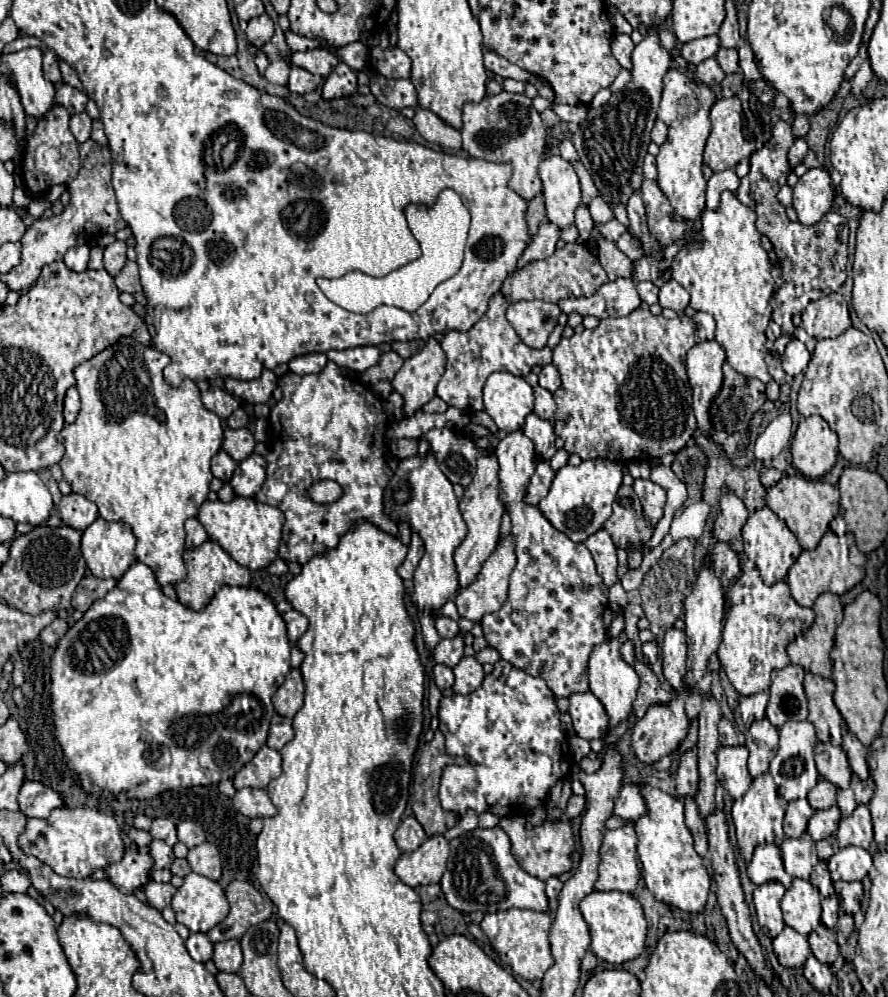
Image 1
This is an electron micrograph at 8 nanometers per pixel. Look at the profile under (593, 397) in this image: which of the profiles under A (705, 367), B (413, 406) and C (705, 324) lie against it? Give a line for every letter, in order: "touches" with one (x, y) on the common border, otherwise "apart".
A: touches (689, 385)
B: apart
C: touches (695, 329)

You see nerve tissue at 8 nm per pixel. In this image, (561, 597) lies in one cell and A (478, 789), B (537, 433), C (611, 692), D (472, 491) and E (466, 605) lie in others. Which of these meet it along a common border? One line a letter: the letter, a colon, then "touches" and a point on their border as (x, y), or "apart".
A: touches (531, 675)
B: touches (532, 442)
C: touches (588, 661)
D: touches (499, 481)
E: touches (509, 578)

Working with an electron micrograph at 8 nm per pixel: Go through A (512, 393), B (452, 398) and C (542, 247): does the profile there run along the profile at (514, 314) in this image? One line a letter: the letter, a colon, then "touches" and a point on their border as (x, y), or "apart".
A: apart
B: touches (518, 335)
C: apart

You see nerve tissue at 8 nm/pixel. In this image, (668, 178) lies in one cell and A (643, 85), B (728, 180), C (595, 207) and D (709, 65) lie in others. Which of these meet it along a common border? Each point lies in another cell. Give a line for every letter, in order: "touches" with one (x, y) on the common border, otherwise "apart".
A: touches (660, 98)
B: touches (705, 192)
C: apart
D: touches (703, 83)

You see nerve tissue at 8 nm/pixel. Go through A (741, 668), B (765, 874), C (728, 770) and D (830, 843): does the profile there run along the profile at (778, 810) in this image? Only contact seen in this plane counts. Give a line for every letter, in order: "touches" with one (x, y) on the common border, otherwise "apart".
A: apart
B: touches (762, 843)
C: touches (746, 791)
D: apart

